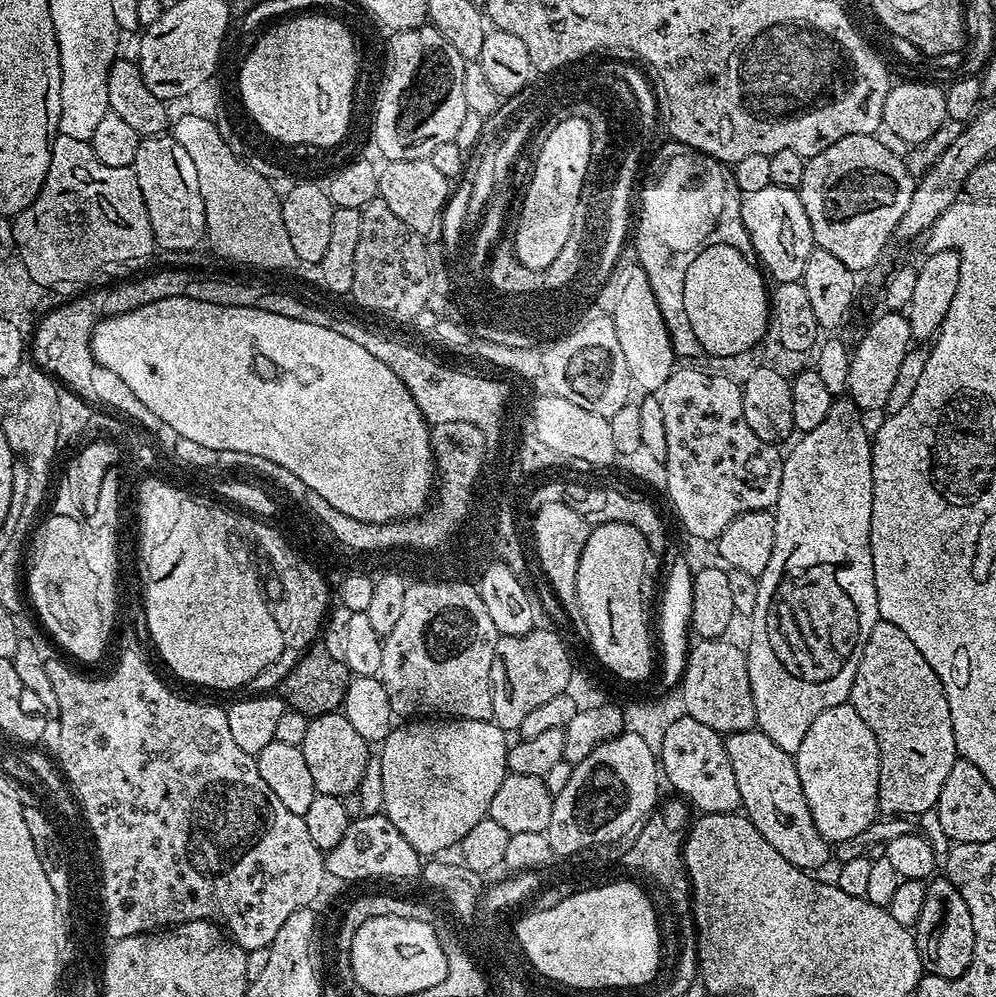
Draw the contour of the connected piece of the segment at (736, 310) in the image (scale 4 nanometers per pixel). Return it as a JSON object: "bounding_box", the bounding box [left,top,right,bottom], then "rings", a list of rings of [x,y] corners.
{"bounding_box":[684,243,770,357],"rings":[[[709,243],[690,262],[684,309],[701,349],[709,357],[742,354],[763,341],[770,328],[770,292],[764,289],[763,279],[761,269],[729,244]]]}

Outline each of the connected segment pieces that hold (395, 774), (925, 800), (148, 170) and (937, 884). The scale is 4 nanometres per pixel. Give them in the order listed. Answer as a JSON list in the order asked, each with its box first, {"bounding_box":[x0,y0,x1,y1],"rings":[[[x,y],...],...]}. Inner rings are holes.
[{"bounding_box":[378,718,510,854],"rings":[[[420,718],[415,722],[404,722],[404,725],[393,727],[392,733],[379,745],[378,755],[382,762],[382,794],[384,795],[383,815],[387,816],[390,822],[414,846],[414,850],[421,854],[444,854],[447,848],[455,849],[460,841],[478,826],[478,822],[486,819],[490,810],[490,802],[494,802],[494,794],[498,794],[498,786],[502,786],[504,777],[508,775],[508,750],[510,747],[509,733],[498,727],[492,720],[461,720],[459,718]]]},{"bounding_box":[850,620,958,818],"rings":[[[880,620],[870,630],[870,638],[862,650],[858,670],[854,674],[850,702],[862,717],[862,722],[870,726],[880,751],[880,812],[885,817],[917,818],[923,812],[931,813],[942,794],[942,785],[950,775],[950,766],[958,758],[954,742],[954,722],[950,718],[950,702],[938,674],[922,658],[918,646],[906,638],[898,626]]]},{"bounding_box":[132,134,206,251],"rings":[[[165,134],[141,139],[140,149],[132,163],[138,178],[138,190],[142,190],[142,202],[146,202],[146,214],[150,218],[150,230],[157,245],[166,251],[190,251],[201,247],[200,239],[206,236],[206,206],[198,190],[198,170],[179,139]]]},{"bounding_box":[916,877,974,980],"rings":[[[933,877],[927,883],[927,898],[917,924],[916,937],[921,946],[921,955],[925,959],[927,971],[933,976],[953,980],[954,978],[961,977],[969,969],[969,966],[972,965],[974,950],[973,916],[970,914],[967,897],[961,891],[960,893],[958,892],[956,888],[958,886],[949,877],[946,877],[947,879],[938,877]]]}]

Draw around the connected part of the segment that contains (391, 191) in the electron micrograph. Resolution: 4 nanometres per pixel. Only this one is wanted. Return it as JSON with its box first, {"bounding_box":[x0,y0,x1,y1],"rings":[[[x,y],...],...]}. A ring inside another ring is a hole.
{"bounding_box":[379,159,450,236],"rings":[[[431,159],[427,160],[394,160],[383,165],[380,172],[380,190],[379,199],[386,202],[386,206],[390,206],[390,210],[394,210],[394,214],[398,214],[398,218],[402,218],[402,222],[406,222],[406,226],[410,226],[410,230],[421,234],[433,236],[442,236],[443,233],[443,214],[450,195],[450,181],[442,178],[435,166],[432,165]]]}

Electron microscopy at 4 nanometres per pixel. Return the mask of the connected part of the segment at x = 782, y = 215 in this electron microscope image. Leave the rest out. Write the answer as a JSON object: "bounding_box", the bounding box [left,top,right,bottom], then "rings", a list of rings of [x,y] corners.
{"bounding_box":[741,184,814,284],"rings":[[[771,184],[766,186],[766,190],[754,190],[747,193],[741,202],[741,210],[742,222],[745,223],[746,230],[749,231],[750,240],[756,251],[755,259],[762,265],[763,271],[769,277],[772,275],[773,281],[782,284],[795,280],[803,281],[806,262],[810,258],[814,245],[810,230],[810,218],[806,218],[806,210],[802,206],[799,191],[795,188],[783,188],[777,184]]]}

